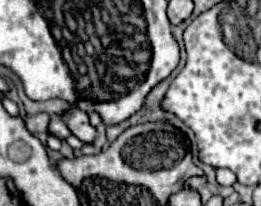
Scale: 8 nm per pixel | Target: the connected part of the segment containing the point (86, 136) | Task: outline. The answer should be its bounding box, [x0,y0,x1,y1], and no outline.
[64,108,98,144]

